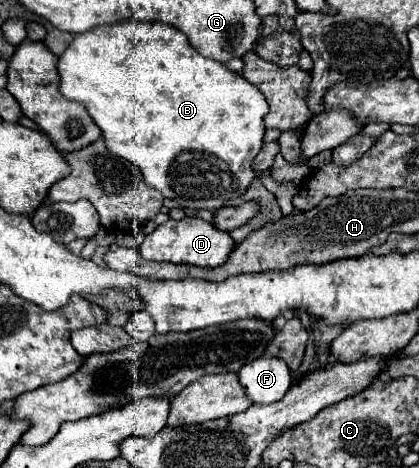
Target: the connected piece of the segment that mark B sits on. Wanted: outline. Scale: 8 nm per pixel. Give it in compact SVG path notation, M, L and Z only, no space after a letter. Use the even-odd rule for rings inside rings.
M130 21L124 25L98 25L94 29L90 29L88 33L80 33L74 37L74 41L68 45L68 49L62 53L60 61L58 61L58 73L60 73L60 91L66 99L72 101L80 101L86 105L90 117L94 119L94 123L102 129L104 133L104 141L108 151L112 151L118 157L124 157L128 161L132 161L134 165L140 167L146 183L154 189L158 189L164 197L174 199L182 209L220 209L226 205L226 201L230 199L238 199L246 193L248 185L252 183L252 179L256 177L254 169L252 169L252 159L258 155L262 143L264 143L264 115L268 113L268 103L264 99L264 95L252 85L248 83L242 75L232 73L226 65L212 61L208 57L202 57L186 39L186 35L182 31L178 31L176 27L168 25L168 23L146 23L146 21Z

